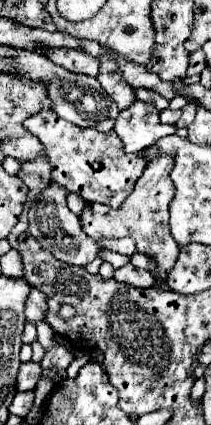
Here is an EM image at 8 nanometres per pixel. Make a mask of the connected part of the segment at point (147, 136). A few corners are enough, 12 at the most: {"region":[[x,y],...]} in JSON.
{"region":[[134,100],[114,130],[126,152],[142,152],[176,124],[154,104]]}

